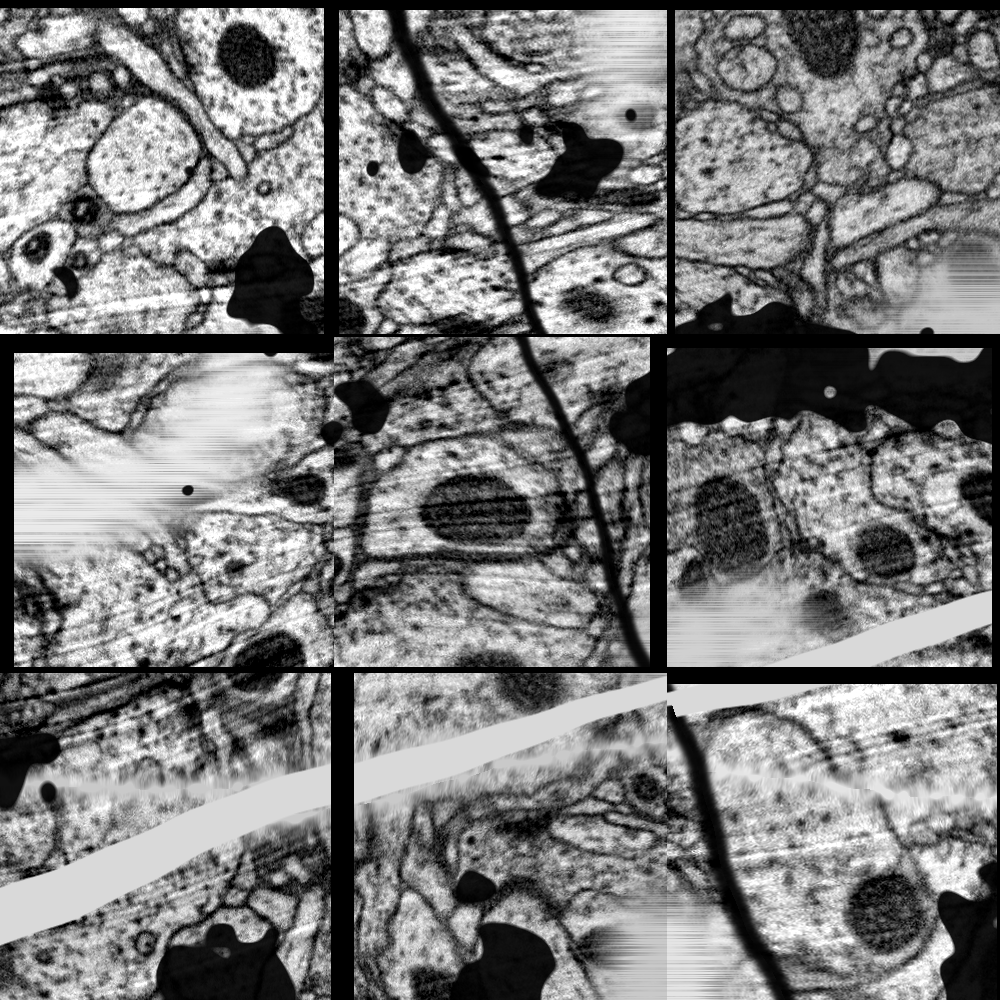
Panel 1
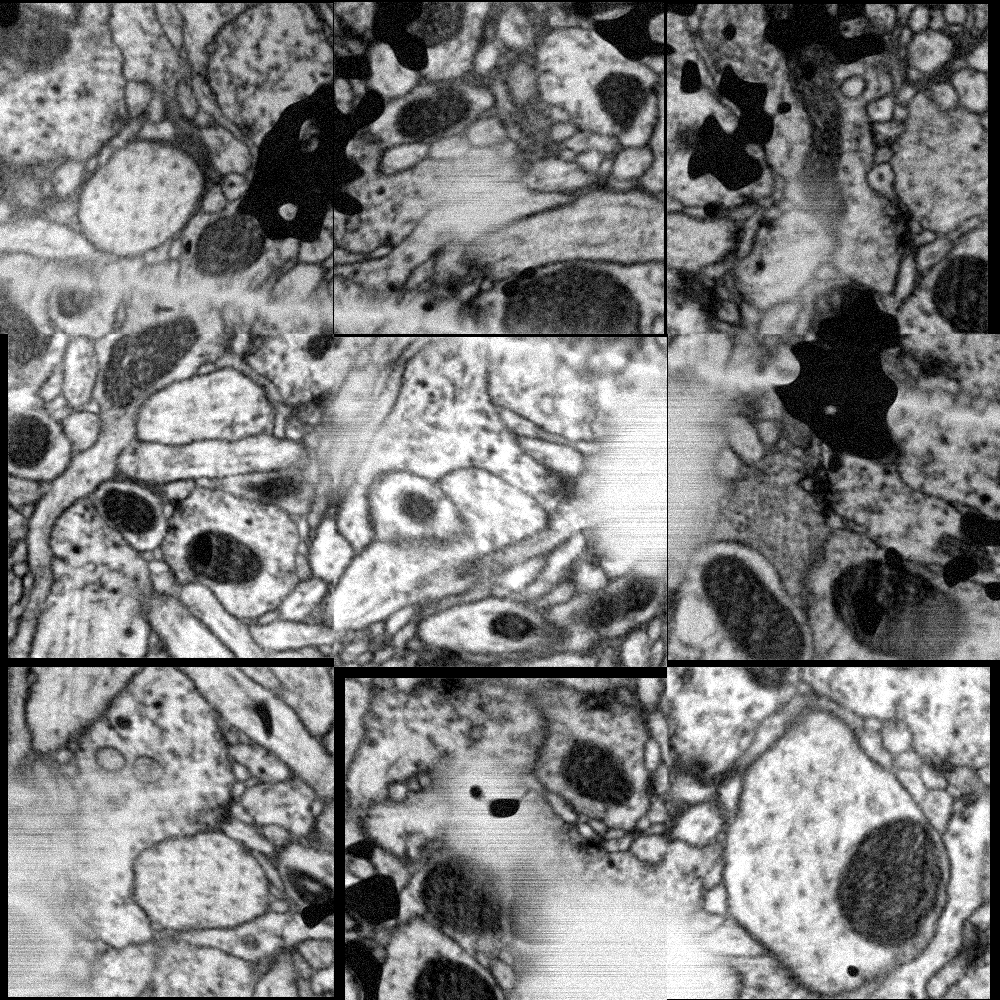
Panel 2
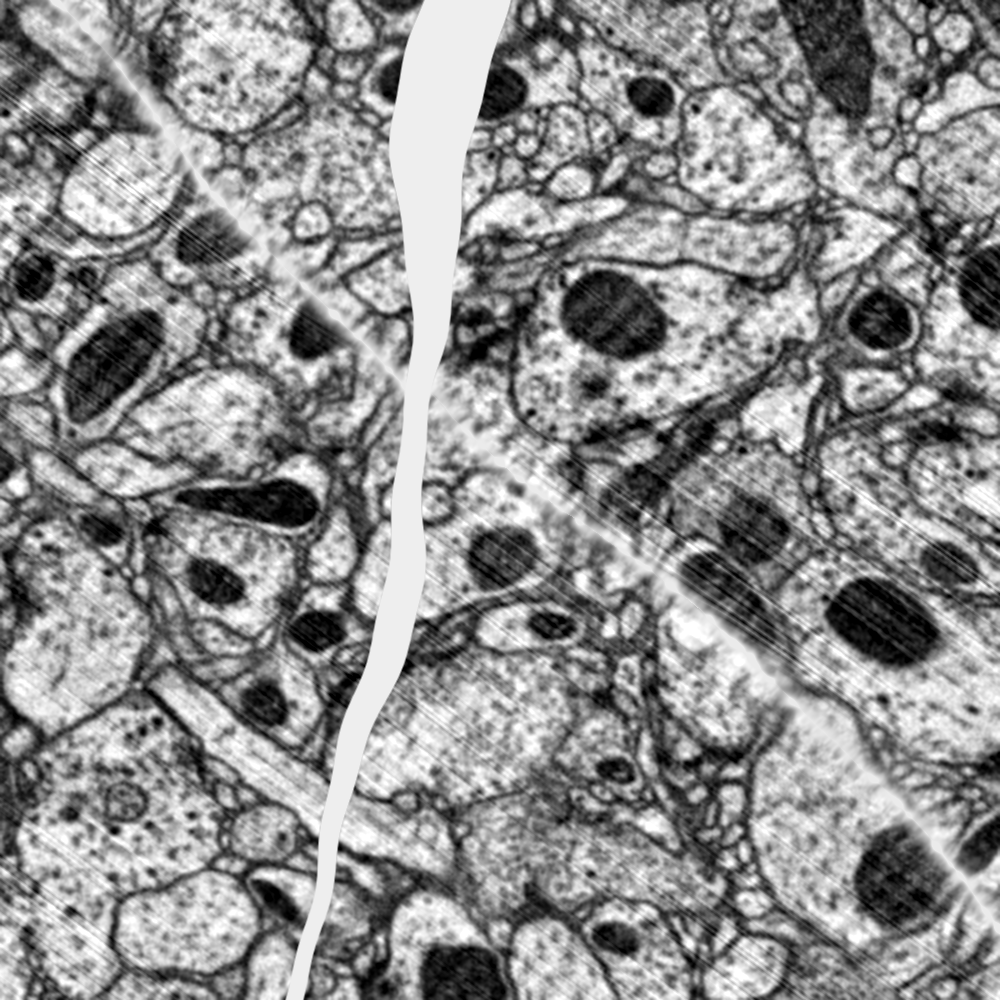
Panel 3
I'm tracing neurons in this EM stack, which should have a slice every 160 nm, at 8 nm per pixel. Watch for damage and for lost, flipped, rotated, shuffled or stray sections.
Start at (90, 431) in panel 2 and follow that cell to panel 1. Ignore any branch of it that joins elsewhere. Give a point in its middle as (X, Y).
(22, 411)

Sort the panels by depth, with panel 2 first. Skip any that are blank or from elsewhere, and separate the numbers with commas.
2, 3, 1

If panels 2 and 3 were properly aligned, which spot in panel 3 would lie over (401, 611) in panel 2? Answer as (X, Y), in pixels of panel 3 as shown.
(425, 618)

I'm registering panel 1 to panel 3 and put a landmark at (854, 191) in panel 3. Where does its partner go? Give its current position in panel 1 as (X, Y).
(840, 178)

